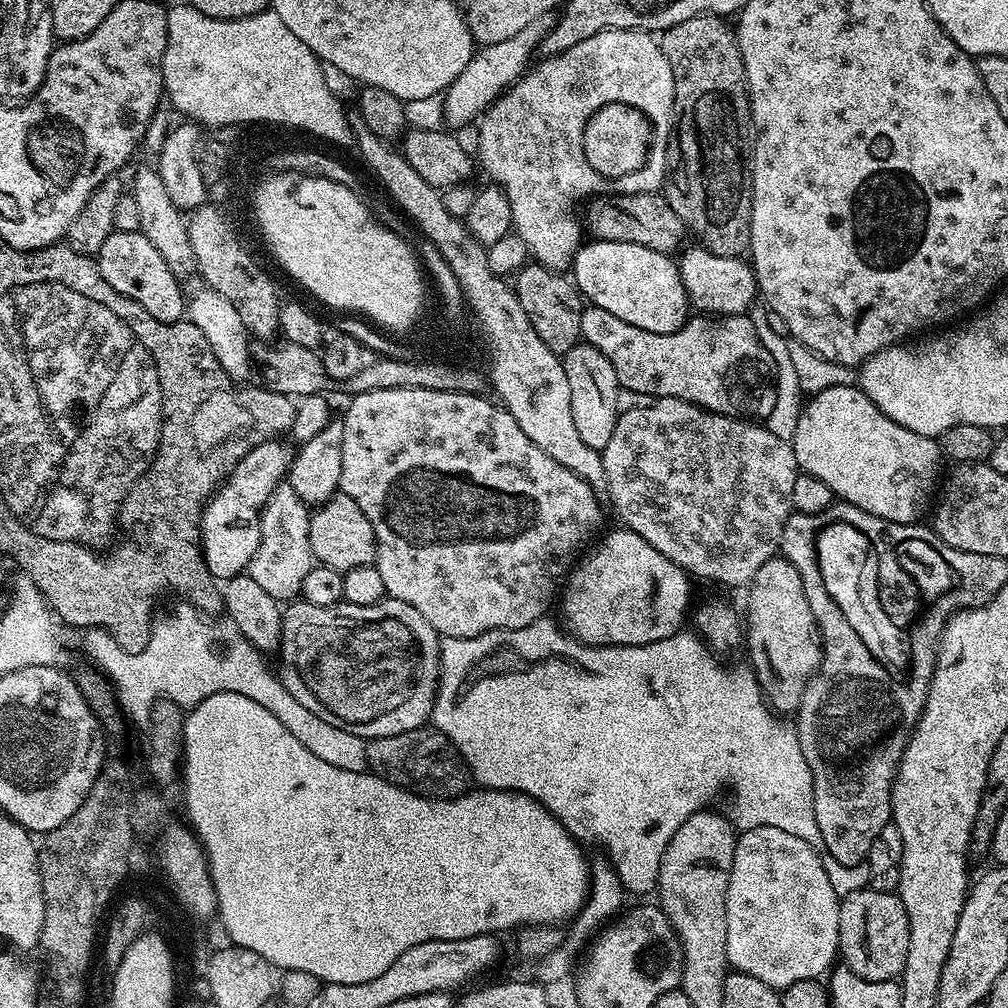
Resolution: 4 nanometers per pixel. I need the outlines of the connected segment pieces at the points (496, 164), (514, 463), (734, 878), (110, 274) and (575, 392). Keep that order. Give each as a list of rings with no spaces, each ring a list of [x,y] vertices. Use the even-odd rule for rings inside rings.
[[[608,28],[594,34],[594,38],[586,38],[586,42],[578,42],[578,46],[570,46],[570,50],[541,61],[504,92],[479,121],[478,164],[488,171],[487,179],[499,184],[510,198],[512,227],[515,235],[526,242],[531,259],[553,270],[564,270],[571,265],[582,243],[582,224],[577,213],[576,216],[572,213],[572,203],[579,196],[591,198],[609,192],[638,194],[663,189],[668,145],[674,132],[674,74],[666,54],[662,54],[659,39],[651,32],[634,28]],[[611,104],[616,104],[612,108],[612,128],[603,132],[596,128],[596,123],[604,108]],[[624,136],[628,140],[652,139],[652,145],[642,145],[640,152],[644,157],[636,160],[632,152],[624,156]]]
[[[421,388],[370,390],[366,394],[351,397],[347,401],[349,403],[348,409],[342,413],[344,429],[342,430],[342,478],[340,479],[339,491],[350,494],[350,498],[354,498],[354,502],[358,502],[358,506],[362,506],[362,514],[366,514],[366,518],[370,518],[370,526],[374,526],[374,534],[376,535],[375,565],[378,574],[382,574],[382,586],[385,593],[391,599],[406,602],[406,606],[414,606],[414,610],[418,610],[418,614],[422,614],[422,618],[426,618],[426,622],[430,622],[430,626],[441,638],[474,638],[478,634],[486,634],[490,630],[521,628],[522,626],[530,626],[535,620],[545,619],[547,612],[544,611],[551,606],[555,596],[557,599],[562,581],[567,577],[581,553],[585,551],[584,543],[592,539],[595,541],[601,531],[600,502],[596,498],[598,496],[597,489],[587,484],[578,474],[566,470],[566,466],[562,466],[562,462],[554,462],[554,458],[550,458],[550,454],[542,454],[542,450],[538,450],[538,446],[534,446],[534,442],[530,442],[530,438],[526,438],[526,434],[522,434],[522,426],[518,426],[518,422],[514,422],[514,418],[509,414],[507,408],[499,403],[496,403],[497,405],[491,404],[490,401],[483,400],[484,398],[483,395],[474,392],[447,392],[446,390],[422,390]]]
[[[758,826],[739,833],[736,837],[734,860],[726,890],[726,954],[729,965],[735,971],[750,974],[750,978],[758,978],[758,982],[766,982],[766,986],[777,990],[786,989],[794,982],[823,977],[838,960],[840,951],[840,902],[841,897],[836,895],[834,886],[830,886],[830,878],[826,878],[826,870],[822,866],[820,855],[810,846],[806,846],[806,842],[802,842],[802,838],[794,838],[794,834],[786,834],[786,830],[778,830],[778,826]]]
[[[112,232],[106,242],[102,242],[102,250],[98,254],[100,273],[118,294],[138,302],[154,318],[162,323],[173,324],[186,312],[186,292],[180,289],[181,281],[166,266],[162,254],[154,250],[150,238],[138,232]]]
[[[583,342],[563,353],[562,359],[570,382],[570,410],[574,413],[574,427],[586,446],[603,453],[606,442],[610,442],[610,434],[614,434],[618,415],[621,386],[614,374],[614,366],[610,366],[610,358],[606,358],[606,354]]]

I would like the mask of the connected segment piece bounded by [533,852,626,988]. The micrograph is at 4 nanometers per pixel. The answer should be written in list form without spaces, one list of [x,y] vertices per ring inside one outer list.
[[[600,852],[598,854],[598,856],[589,859],[589,890],[588,898],[585,900],[583,907],[569,921],[568,930],[566,928],[561,935],[560,945],[535,961],[535,975],[533,974],[533,977],[537,983],[543,984],[545,987],[550,988],[552,984],[560,983],[569,971],[569,974],[573,971],[572,962],[580,948],[582,947],[582,950],[591,941],[595,930],[601,929],[605,923],[621,911],[620,906],[623,900],[626,899],[624,887],[613,864],[609,862],[609,858],[605,853]]]

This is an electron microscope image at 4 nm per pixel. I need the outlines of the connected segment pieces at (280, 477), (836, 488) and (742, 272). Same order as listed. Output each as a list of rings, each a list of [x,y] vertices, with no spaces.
[[[279,439],[254,446],[204,508],[200,523],[200,550],[213,580],[227,582],[241,575],[254,558],[260,545],[260,512],[274,490],[287,477],[292,467],[293,449],[280,444]]]
[[[853,385],[834,386],[813,395],[803,405],[790,443],[797,469],[822,478],[833,497],[899,524],[921,519],[942,461],[939,443],[933,437],[898,426]]]
[[[703,246],[696,248],[685,247],[678,256],[678,267],[682,286],[688,295],[688,303],[697,313],[707,314],[713,318],[718,316],[742,316],[745,315],[755,300],[758,300],[756,286],[756,271],[747,259],[738,256],[716,256]]]

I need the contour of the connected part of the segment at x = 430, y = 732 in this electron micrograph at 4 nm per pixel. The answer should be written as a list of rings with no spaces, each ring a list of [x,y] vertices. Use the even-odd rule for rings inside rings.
[[[432,726],[402,734],[376,736],[370,742],[370,768],[388,784],[441,800],[464,795],[470,784],[468,765],[452,743]]]

